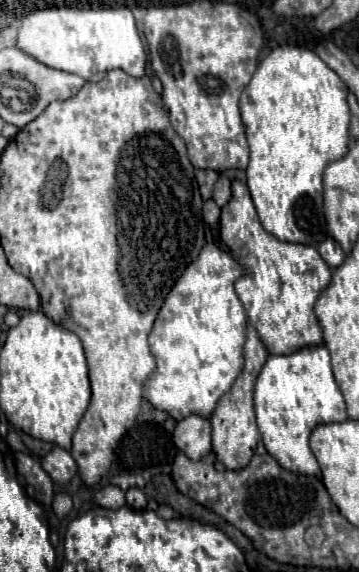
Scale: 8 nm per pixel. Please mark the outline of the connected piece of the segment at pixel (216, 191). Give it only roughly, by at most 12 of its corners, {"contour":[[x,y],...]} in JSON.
{"contour":[[219,176],[213,200],[225,206],[231,200],[231,180]]}

